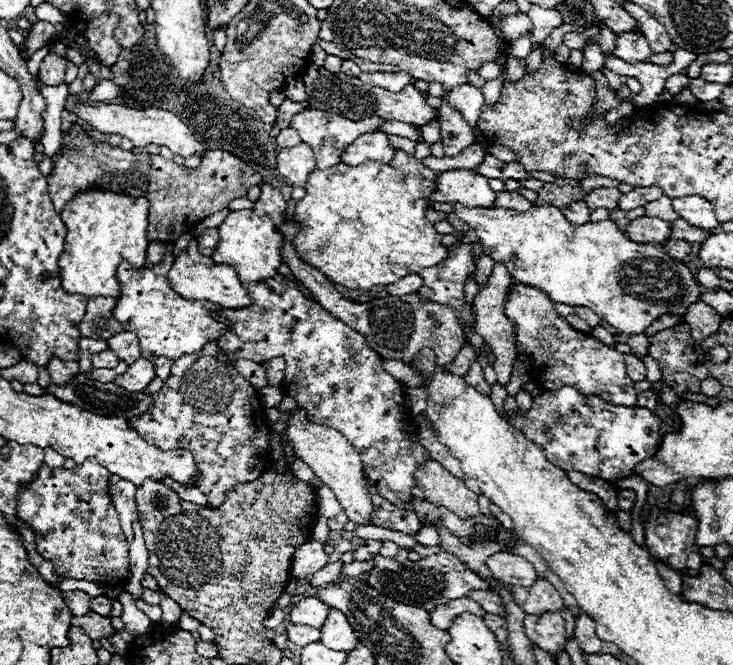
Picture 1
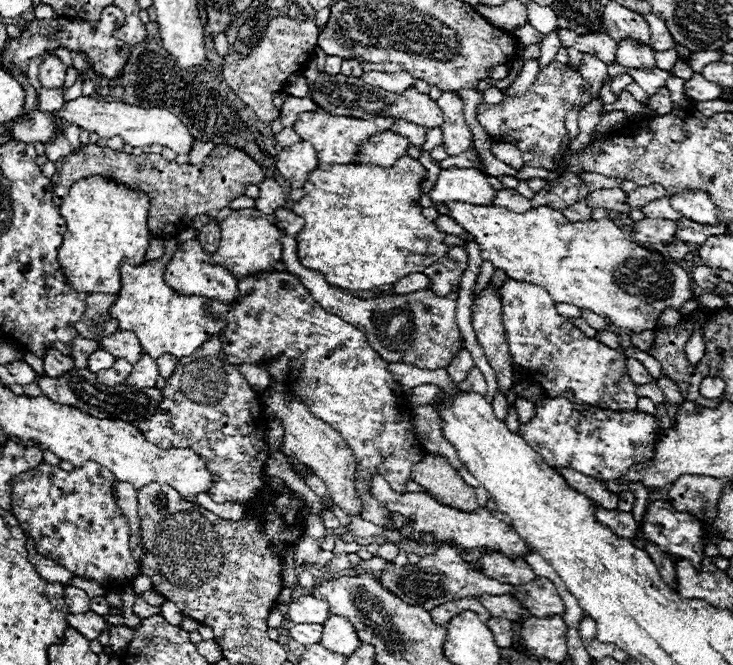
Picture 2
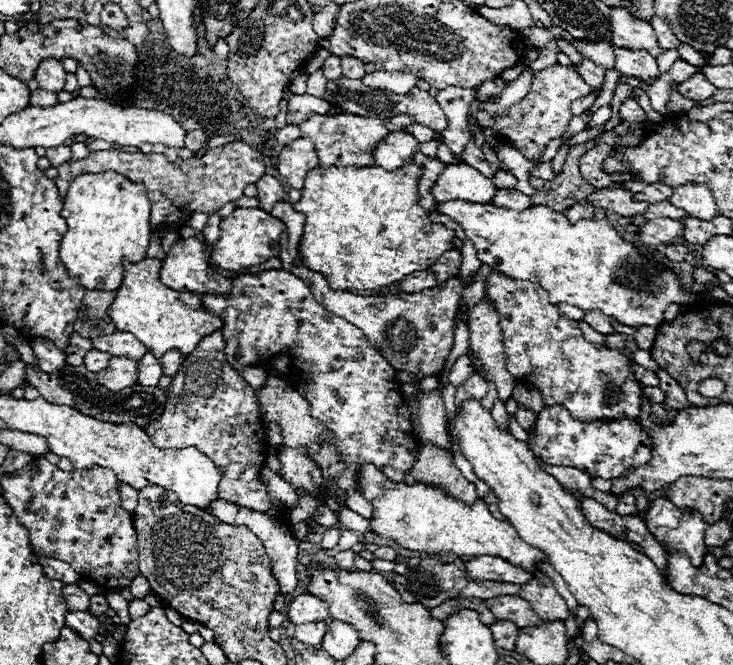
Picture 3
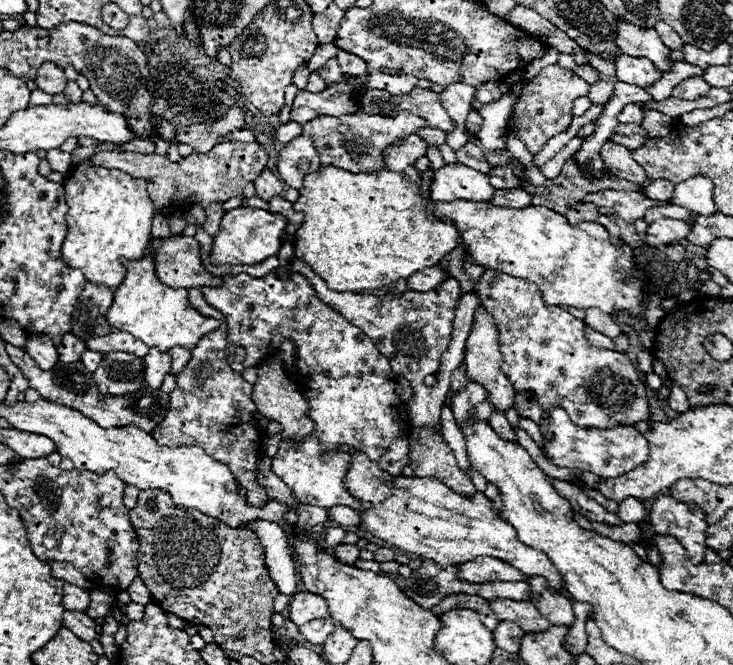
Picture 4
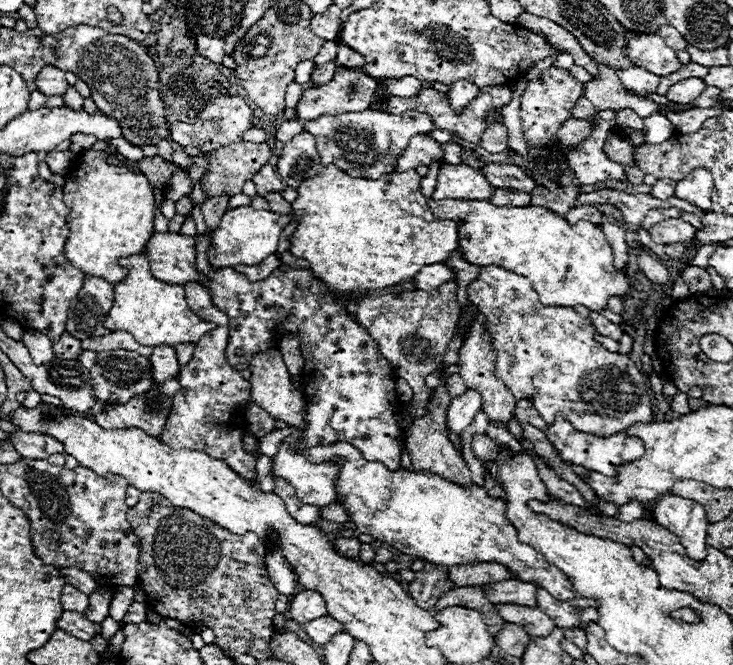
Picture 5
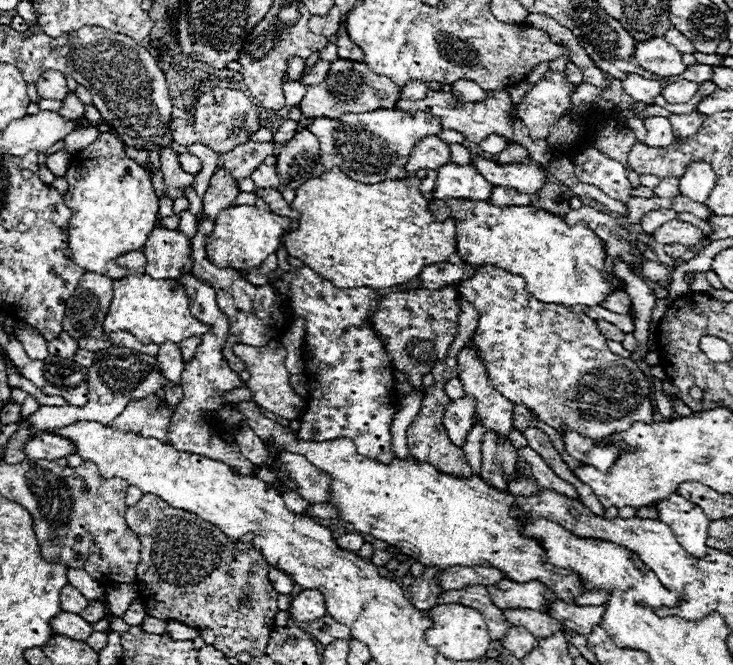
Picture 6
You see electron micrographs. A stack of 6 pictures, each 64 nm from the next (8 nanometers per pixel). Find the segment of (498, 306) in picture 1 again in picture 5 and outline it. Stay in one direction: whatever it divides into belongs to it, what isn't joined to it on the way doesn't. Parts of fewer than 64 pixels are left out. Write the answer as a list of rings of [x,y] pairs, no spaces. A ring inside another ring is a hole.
[[[480,312],[476,316],[476,322],[472,324],[472,330],[470,330],[464,346],[460,348],[458,368],[460,368],[460,376],[462,376],[464,384],[466,384],[466,388],[474,388],[474,390],[478,390],[482,394],[482,400],[484,400],[482,410],[488,414],[488,418],[508,424],[508,420],[510,420],[510,416],[514,412],[514,406],[516,406],[516,398],[506,388],[506,384],[496,376],[496,350],[492,346],[490,332],[486,330],[486,318]]]

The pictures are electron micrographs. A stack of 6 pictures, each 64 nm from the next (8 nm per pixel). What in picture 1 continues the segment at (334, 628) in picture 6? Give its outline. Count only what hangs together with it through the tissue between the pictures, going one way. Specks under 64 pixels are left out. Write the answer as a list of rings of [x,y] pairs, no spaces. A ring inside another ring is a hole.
[[[290,624],[286,628],[286,636],[292,644],[296,646],[306,646],[310,642],[318,642],[320,640],[320,630],[318,628],[310,628],[310,626],[302,626],[302,624]]]

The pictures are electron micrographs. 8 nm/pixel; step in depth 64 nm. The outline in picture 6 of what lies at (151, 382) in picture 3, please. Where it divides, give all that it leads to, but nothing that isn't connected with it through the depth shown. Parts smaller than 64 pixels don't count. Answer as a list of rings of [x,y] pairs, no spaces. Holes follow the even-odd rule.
[[[174,342],[160,344],[158,354],[156,354],[156,360],[160,364],[160,370],[162,370],[164,378],[178,384],[180,382],[180,376],[182,376],[182,370],[184,370],[184,362],[182,362],[178,344],[174,344]]]

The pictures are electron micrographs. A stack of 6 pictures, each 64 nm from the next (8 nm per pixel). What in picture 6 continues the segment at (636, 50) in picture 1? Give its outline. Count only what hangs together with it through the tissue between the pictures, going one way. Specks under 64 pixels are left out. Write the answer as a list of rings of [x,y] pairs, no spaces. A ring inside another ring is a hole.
[[[630,74],[622,80],[624,84],[624,90],[634,98],[634,100],[640,100],[640,102],[648,102],[652,104],[654,98],[660,94],[660,82],[658,80],[652,80],[652,78],[644,78],[640,74]]]

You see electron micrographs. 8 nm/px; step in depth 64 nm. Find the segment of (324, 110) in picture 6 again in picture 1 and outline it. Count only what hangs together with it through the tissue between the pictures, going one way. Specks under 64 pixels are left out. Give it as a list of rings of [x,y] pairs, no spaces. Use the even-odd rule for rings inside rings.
[[[284,100],[278,108],[276,108],[276,126],[282,130],[286,126],[290,126],[290,120],[296,112],[302,112],[304,108],[308,108],[308,102],[292,102],[292,100]]]

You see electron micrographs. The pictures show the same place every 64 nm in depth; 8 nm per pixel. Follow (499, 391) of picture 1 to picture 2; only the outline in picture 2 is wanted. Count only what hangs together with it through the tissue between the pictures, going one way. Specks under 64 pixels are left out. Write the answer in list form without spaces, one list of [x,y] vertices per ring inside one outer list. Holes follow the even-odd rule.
[[[496,392],[494,394],[494,400],[492,400],[492,408],[494,408],[494,414],[498,420],[504,420],[506,418],[506,410],[508,410],[508,400],[502,392]]]

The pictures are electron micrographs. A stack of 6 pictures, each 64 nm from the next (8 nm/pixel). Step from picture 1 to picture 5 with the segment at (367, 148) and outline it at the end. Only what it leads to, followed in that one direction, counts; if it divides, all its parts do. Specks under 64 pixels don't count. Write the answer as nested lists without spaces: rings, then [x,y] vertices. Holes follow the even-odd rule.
[[[414,136],[414,140],[410,140],[410,148],[406,148],[406,152],[398,158],[396,172],[406,172],[420,164],[430,166],[434,158],[442,160],[440,144],[436,144],[430,136]]]

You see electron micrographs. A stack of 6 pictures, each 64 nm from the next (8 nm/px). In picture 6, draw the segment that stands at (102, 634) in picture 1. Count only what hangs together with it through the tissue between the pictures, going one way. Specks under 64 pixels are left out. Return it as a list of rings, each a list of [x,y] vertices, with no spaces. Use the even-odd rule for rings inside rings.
[[[60,612],[50,620],[50,626],[54,634],[68,636],[72,640],[86,640],[94,630],[92,624],[88,624],[80,614],[70,614],[70,612]]]

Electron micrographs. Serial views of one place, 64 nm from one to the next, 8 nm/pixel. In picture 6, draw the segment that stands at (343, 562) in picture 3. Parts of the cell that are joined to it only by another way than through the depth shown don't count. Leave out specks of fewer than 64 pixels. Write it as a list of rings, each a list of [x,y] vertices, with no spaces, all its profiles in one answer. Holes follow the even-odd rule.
[[[354,532],[354,534],[344,534],[344,536],[340,536],[336,542],[338,542],[338,546],[340,546],[342,550],[348,550],[348,552],[354,552],[354,554],[356,554],[356,552],[360,550],[360,546],[364,544],[364,538]]]

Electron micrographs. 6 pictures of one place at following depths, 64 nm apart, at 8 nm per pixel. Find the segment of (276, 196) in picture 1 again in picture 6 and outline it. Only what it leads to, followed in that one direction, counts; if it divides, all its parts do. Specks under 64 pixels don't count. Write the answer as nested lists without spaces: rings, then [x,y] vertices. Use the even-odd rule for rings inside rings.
[[[268,156],[250,176],[256,184],[258,190],[262,188],[278,188],[280,180],[278,180],[278,172],[276,172],[276,156]]]

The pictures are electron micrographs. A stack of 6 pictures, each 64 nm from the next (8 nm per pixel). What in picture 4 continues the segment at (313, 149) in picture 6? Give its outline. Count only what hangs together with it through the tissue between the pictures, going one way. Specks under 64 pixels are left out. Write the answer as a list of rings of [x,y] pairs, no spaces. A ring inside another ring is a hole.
[[[310,136],[294,138],[284,146],[284,150],[278,156],[280,178],[296,190],[302,188],[304,176],[310,172],[316,172],[318,168],[320,168],[320,158]]]

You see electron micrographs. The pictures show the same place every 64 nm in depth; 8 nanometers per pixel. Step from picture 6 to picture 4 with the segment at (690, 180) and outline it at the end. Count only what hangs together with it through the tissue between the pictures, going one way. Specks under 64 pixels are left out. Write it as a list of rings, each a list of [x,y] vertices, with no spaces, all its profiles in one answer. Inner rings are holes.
[[[694,176],[684,180],[674,188],[674,196],[670,198],[672,204],[678,204],[694,216],[712,216],[716,214],[716,204],[712,200],[712,182],[704,176]]]

